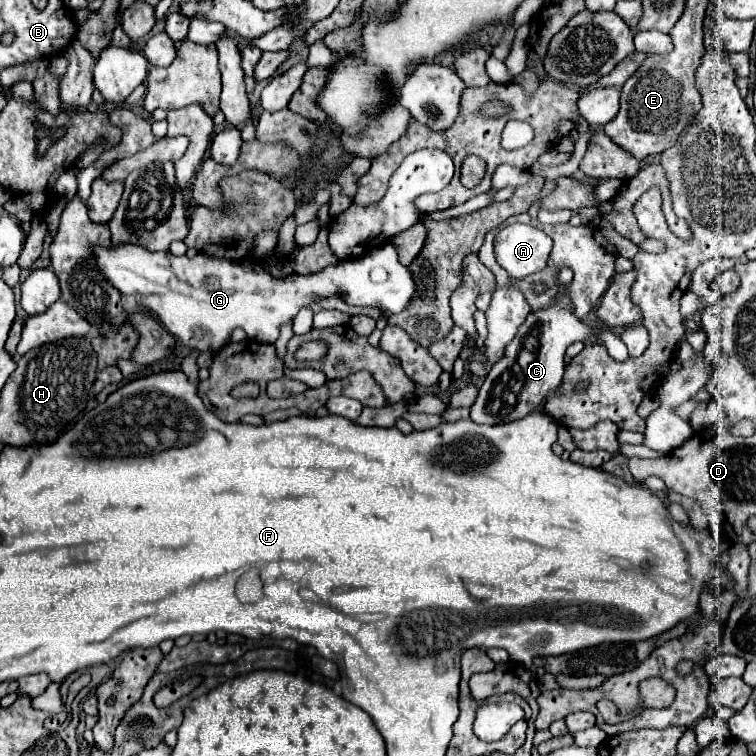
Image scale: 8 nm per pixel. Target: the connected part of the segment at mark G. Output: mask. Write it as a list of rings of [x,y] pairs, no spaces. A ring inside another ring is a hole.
[[[120,243],[116,247],[92,245],[92,251],[94,251],[94,259],[98,263],[100,273],[108,279],[112,287],[116,287],[122,295],[132,295],[140,309],[148,309],[156,313],[162,325],[166,327],[166,331],[174,335],[176,339],[180,339],[184,345],[198,351],[208,351],[208,353],[216,353],[224,345],[228,345],[232,331],[238,327],[244,329],[250,339],[272,345],[276,343],[282,325],[292,323],[302,307],[312,309],[314,303],[324,297],[336,295],[348,305],[372,307],[372,309],[394,315],[394,313],[400,313],[404,305],[408,305],[414,293],[412,275],[408,273],[408,267],[398,261],[396,249],[390,243],[382,245],[380,249],[372,249],[372,253],[364,253],[364,257],[358,257],[352,261],[338,261],[336,265],[324,267],[318,273],[310,273],[310,275],[292,273],[286,277],[272,277],[260,265],[252,261],[228,261],[228,259],[208,257],[204,253],[196,253],[194,257],[188,257],[188,255],[176,257],[170,251],[148,251],[146,247],[134,245],[134,243]]]

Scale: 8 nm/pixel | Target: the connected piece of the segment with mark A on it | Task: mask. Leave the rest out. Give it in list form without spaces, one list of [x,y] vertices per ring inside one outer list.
[[[508,225],[500,229],[494,239],[496,261],[514,281],[542,271],[548,263],[550,251],[552,239],[532,225]]]

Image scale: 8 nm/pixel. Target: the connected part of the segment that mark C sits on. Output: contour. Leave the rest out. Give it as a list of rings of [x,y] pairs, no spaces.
[[[560,267],[556,271],[556,281],[560,285],[560,291],[552,299],[548,307],[542,307],[526,317],[526,321],[520,325],[516,337],[504,347],[504,355],[500,361],[496,361],[486,377],[486,381],[480,387],[478,399],[470,407],[470,419],[474,423],[486,423],[486,425],[500,425],[500,423],[510,423],[526,417],[540,401],[544,395],[558,387],[564,377],[564,355],[568,345],[576,341],[586,341],[594,333],[606,343],[608,353],[616,361],[628,361],[628,349],[620,337],[616,337],[610,329],[602,329],[600,325],[584,325],[572,307],[572,299],[568,297],[568,287],[572,283],[572,269],[570,267]]]

